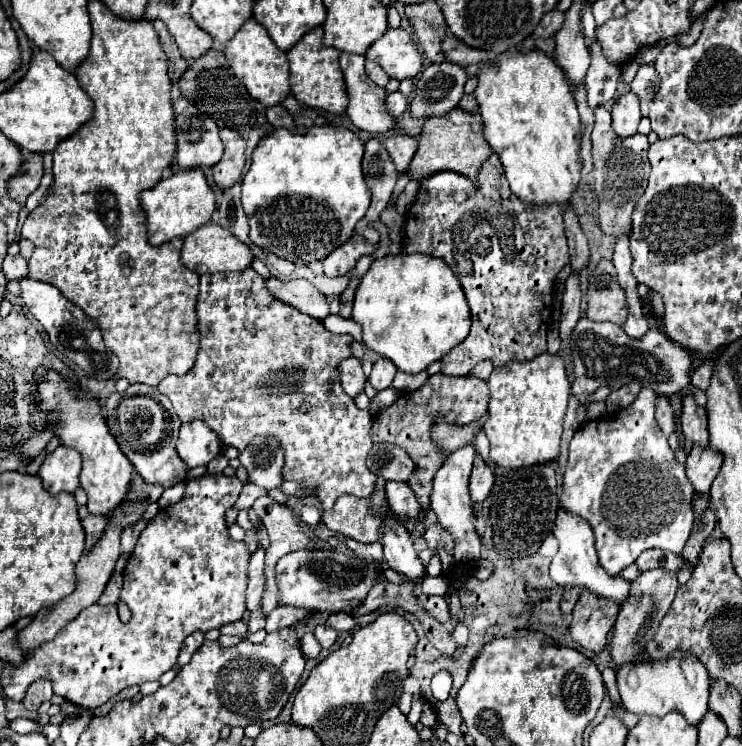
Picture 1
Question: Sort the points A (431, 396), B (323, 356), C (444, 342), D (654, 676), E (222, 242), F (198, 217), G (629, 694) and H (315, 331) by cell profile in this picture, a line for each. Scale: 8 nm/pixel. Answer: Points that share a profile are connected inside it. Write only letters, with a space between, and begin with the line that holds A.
A
B H
C
D G
E
F

